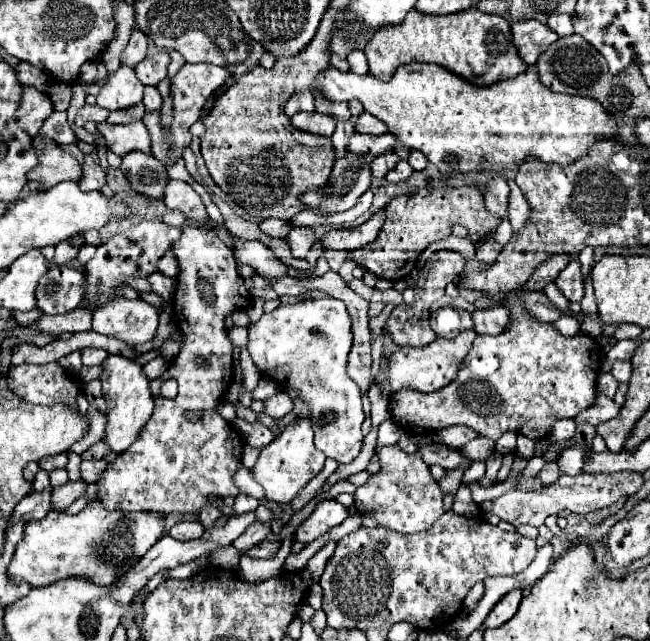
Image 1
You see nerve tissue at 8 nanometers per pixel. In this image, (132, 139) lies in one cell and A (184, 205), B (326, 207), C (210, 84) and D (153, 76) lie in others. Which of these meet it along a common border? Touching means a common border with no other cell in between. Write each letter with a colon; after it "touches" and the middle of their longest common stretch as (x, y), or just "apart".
A: apart
B: apart
C: touches (148, 134)
D: apart

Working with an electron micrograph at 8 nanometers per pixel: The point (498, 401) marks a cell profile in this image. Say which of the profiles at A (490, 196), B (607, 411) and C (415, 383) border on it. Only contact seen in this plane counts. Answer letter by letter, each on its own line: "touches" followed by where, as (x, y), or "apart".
A: apart
B: touches (588, 407)
C: touches (444, 385)

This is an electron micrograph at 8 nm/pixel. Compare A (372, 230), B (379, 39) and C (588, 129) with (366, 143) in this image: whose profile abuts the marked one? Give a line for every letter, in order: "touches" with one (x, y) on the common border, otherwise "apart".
A: apart
B: apart
C: touches (394, 136)

